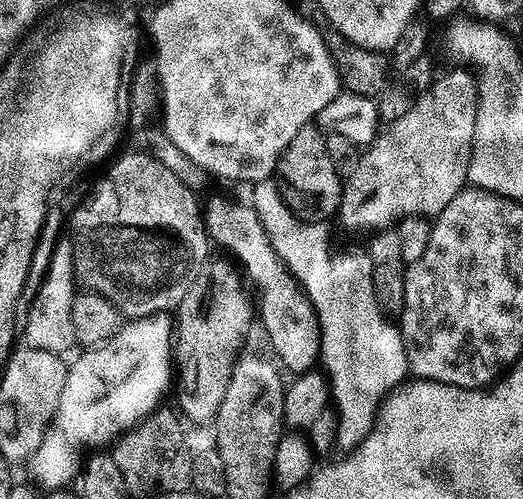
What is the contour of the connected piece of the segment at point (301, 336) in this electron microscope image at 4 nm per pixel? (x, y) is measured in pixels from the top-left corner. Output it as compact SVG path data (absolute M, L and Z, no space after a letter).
M213 197L209 202L207 200L204 202L203 216L212 244L230 249L234 253L232 256L243 267L245 264L249 271L248 280L250 282L253 280L261 292L259 325L265 328L265 333L269 336L269 345L274 353L272 356L282 366L285 364L290 369L290 374L310 372L321 360L321 328L317 313L313 310L304 288L297 284L293 274L286 269L285 263L280 261L273 248L269 246L269 240L255 211L248 204L236 205L233 201Z

